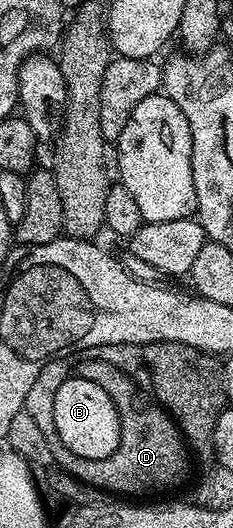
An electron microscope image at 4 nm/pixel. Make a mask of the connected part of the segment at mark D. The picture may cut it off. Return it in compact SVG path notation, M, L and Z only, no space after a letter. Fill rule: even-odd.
M142 386L138 389L131 387L131 397L129 403L123 403L121 407L115 407L119 414L119 444L113 453L109 453L109 463L99 465L99 459L86 459L77 457L85 465L85 475L79 478L78 482L83 487L96 487L99 491L112 491L115 497L139 497L135 495L148 495L155 493L155 485L163 481L171 481L179 469L189 469L189 448L183 441L183 434L179 432L179 427L172 421L170 415L164 407L160 407L158 402Z

